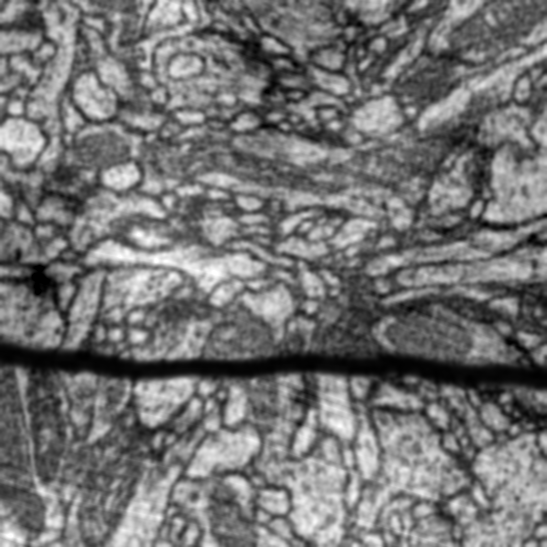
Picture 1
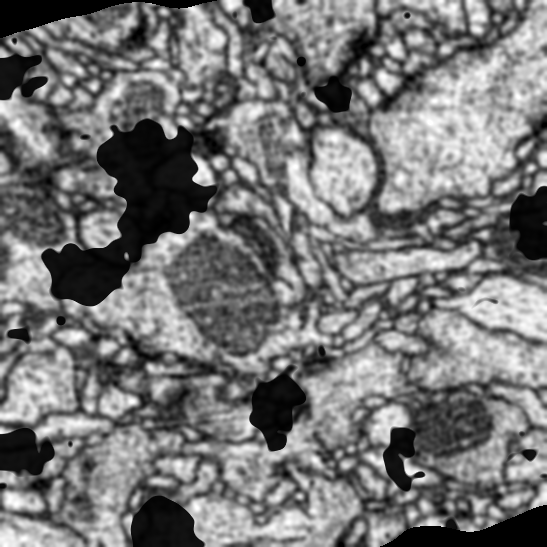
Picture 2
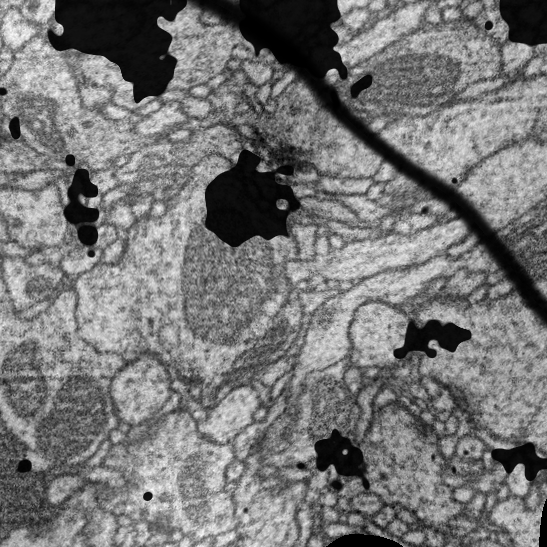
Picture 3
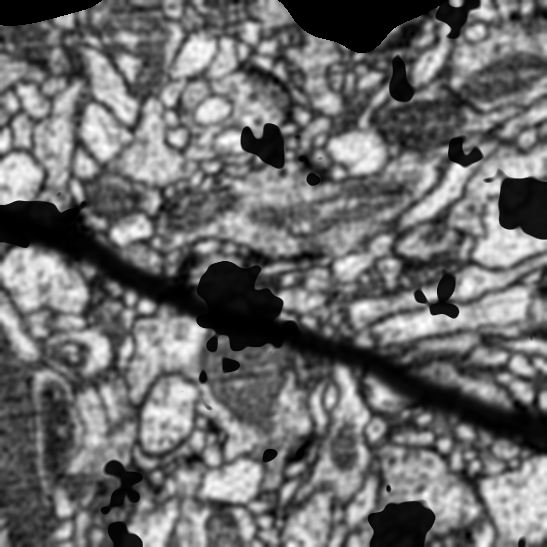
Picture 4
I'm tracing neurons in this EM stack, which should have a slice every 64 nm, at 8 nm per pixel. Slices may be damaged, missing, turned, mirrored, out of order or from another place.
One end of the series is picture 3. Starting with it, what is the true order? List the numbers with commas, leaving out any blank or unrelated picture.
3, 2, 4, 1

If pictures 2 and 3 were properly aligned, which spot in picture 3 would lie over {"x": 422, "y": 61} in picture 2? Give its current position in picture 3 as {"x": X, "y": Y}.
{"x": 470, "y": 423}

